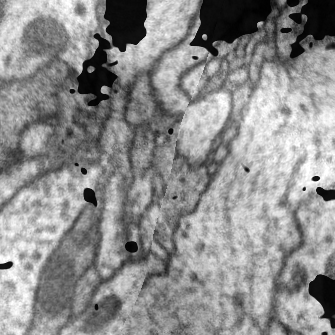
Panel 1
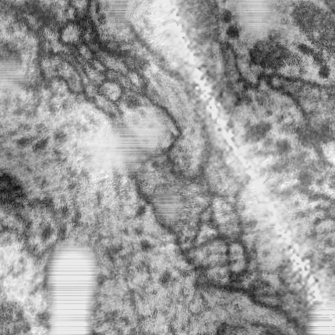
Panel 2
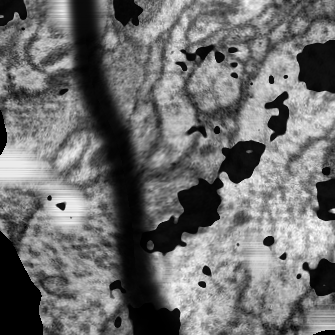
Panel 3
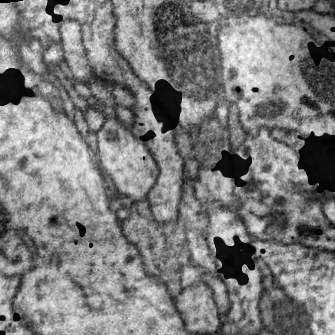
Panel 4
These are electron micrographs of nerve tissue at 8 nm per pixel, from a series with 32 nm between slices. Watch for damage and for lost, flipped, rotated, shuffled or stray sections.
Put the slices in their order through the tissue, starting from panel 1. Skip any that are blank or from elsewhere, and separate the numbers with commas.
1, 2, 4, 3

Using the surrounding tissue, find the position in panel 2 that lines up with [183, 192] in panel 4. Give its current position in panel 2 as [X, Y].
[206, 156]

